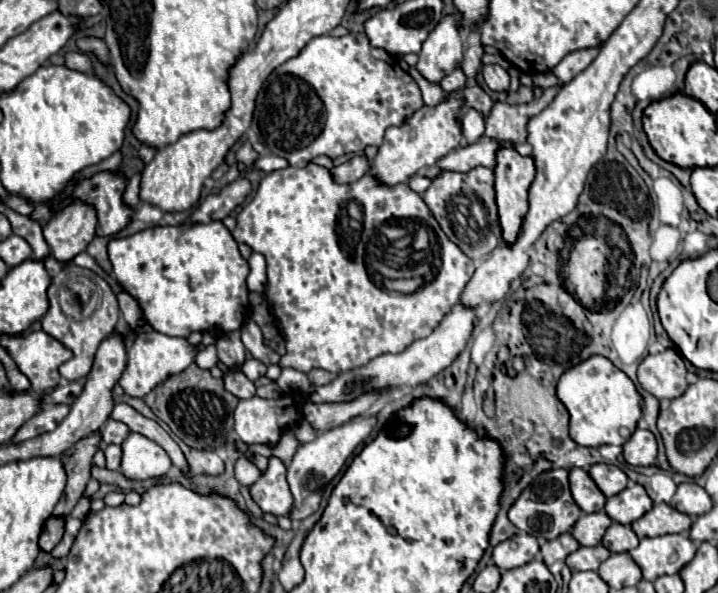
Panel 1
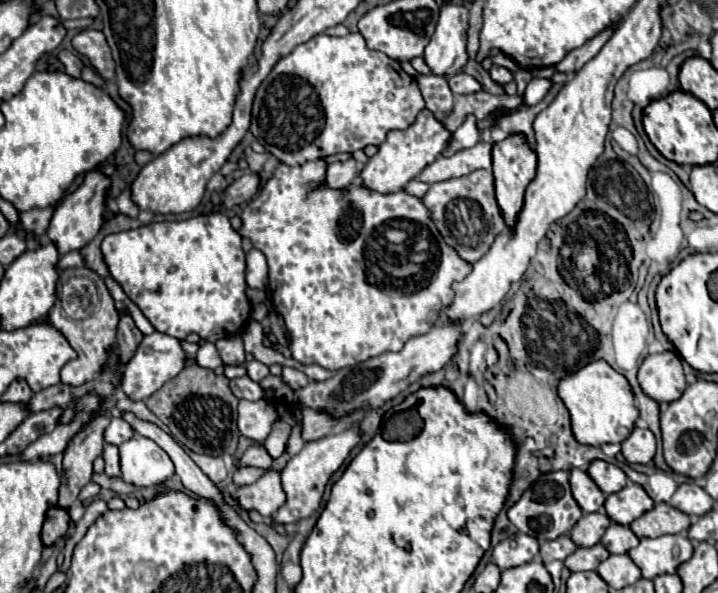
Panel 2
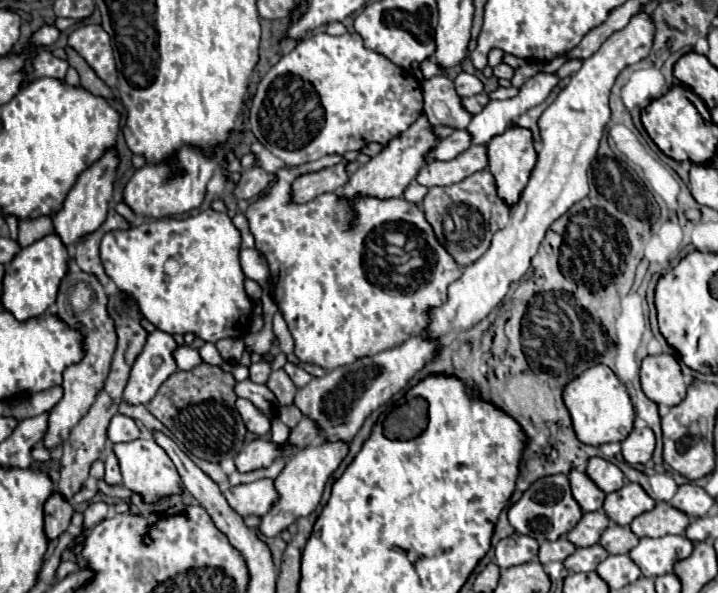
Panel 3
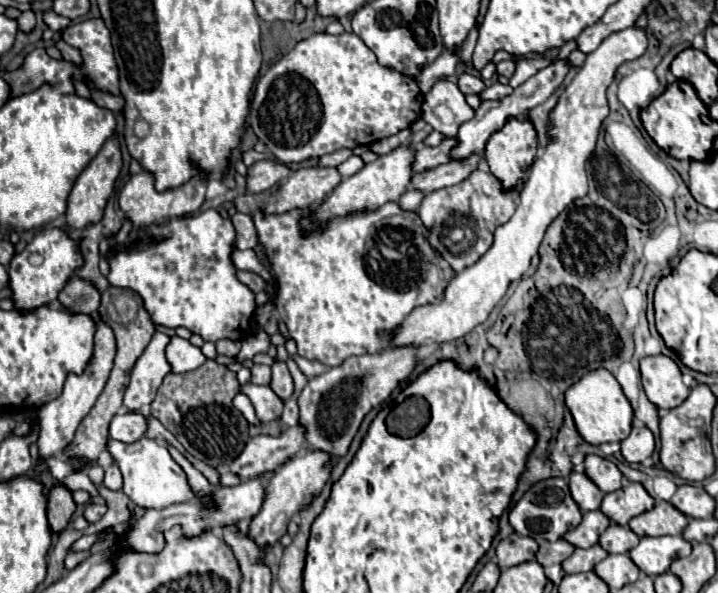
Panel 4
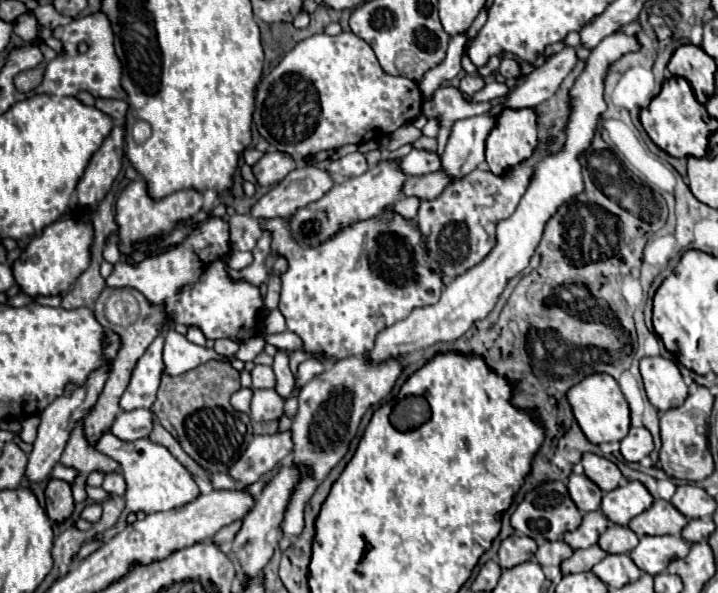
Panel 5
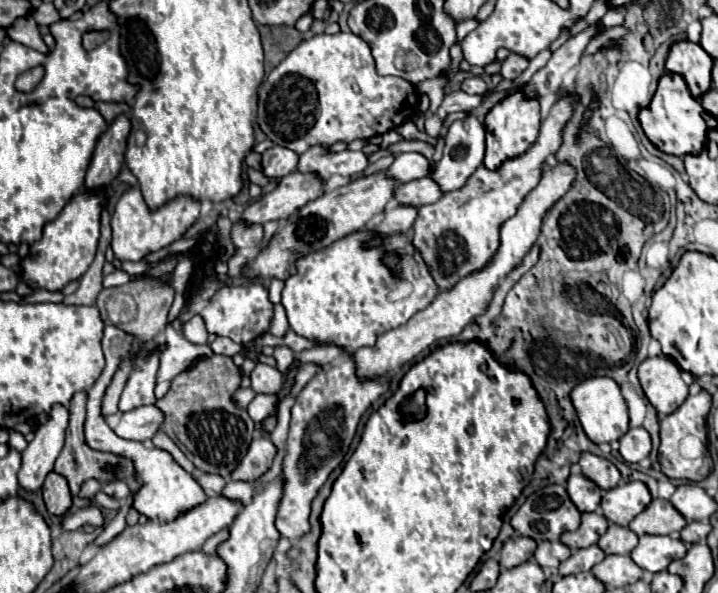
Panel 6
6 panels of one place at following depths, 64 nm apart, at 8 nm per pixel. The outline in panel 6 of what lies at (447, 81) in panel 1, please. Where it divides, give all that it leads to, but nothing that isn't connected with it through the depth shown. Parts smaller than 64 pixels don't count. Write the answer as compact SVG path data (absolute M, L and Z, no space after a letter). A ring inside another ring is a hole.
M470 76L462 82L462 90L468 94L484 94L488 90L488 86L480 76Z

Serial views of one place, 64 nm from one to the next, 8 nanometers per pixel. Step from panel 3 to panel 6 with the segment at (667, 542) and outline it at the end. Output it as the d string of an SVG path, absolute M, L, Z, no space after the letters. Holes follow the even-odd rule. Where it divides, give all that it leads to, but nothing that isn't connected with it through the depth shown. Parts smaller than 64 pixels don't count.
M640 536L638 546L632 550L632 560L652 574L662 572L668 568L668 564L676 558L682 558L686 554L686 544L680 538L672 536Z

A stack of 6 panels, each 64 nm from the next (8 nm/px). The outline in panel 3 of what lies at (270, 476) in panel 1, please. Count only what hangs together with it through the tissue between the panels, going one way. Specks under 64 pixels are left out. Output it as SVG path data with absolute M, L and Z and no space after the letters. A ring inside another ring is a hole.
M274 418L272 430L270 430L270 442L274 442L278 448L282 448L282 444L286 442L288 436L290 436L290 428L280 418ZM262 478L252 484L232 486L224 492L224 496L240 516L266 516L270 512L270 506L278 502L278 490L274 486L274 480L270 478Z

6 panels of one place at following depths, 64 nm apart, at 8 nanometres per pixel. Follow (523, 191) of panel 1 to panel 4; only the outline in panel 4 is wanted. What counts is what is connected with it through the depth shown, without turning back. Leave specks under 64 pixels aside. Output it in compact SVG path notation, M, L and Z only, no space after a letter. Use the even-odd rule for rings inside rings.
M508 120L506 126L494 132L486 144L484 158L490 166L490 172L500 180L504 190L514 190L524 184L526 172L536 158L536 132L530 120Z

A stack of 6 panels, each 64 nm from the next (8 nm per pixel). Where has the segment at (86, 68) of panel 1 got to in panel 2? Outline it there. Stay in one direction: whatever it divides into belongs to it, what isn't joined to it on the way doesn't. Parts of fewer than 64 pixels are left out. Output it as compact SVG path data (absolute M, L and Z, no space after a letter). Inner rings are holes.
M60 50L58 58L60 58L60 62L64 64L64 70L66 70L70 76L76 76L76 78L80 76L80 72L82 72L82 68L84 68L84 62L82 62L74 52Z

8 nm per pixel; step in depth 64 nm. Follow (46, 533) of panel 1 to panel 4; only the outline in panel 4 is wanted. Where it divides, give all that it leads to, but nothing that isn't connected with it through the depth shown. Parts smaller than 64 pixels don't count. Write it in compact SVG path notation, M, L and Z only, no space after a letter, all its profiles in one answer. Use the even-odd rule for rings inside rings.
M56 486L50 490L48 494L48 524L50 524L50 530L56 534L56 532L62 532L70 518L72 518L72 512L74 512L76 504L72 500L72 494L66 486Z

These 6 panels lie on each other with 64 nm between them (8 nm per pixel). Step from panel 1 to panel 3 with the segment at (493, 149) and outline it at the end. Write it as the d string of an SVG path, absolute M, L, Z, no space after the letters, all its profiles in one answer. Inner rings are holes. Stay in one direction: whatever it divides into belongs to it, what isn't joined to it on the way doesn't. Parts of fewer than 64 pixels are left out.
M470 146L468 150L464 150L462 154L458 154L458 158L452 158L450 162L430 162L422 166L416 180L426 188L448 186L484 168L488 168L486 146Z

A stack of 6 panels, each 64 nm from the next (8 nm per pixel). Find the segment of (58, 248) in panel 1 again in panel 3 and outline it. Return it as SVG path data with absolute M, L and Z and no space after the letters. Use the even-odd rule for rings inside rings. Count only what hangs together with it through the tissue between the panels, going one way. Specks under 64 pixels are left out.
M108 150L96 164L92 164L88 170L84 170L78 176L78 182L68 192L62 208L52 216L54 234L60 236L64 246L78 244L80 238L96 232L102 226L102 222L106 220L108 202L112 198L112 184L114 184L114 176L116 176L116 166L118 166L116 150Z

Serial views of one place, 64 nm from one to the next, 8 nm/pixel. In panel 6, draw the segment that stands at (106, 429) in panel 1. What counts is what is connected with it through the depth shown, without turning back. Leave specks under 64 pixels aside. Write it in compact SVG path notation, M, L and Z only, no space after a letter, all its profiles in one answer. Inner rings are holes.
M140 406L120 416L120 422L114 428L114 432L120 438L142 442L152 438L158 432L158 428L162 426L162 420L164 416L156 406Z

